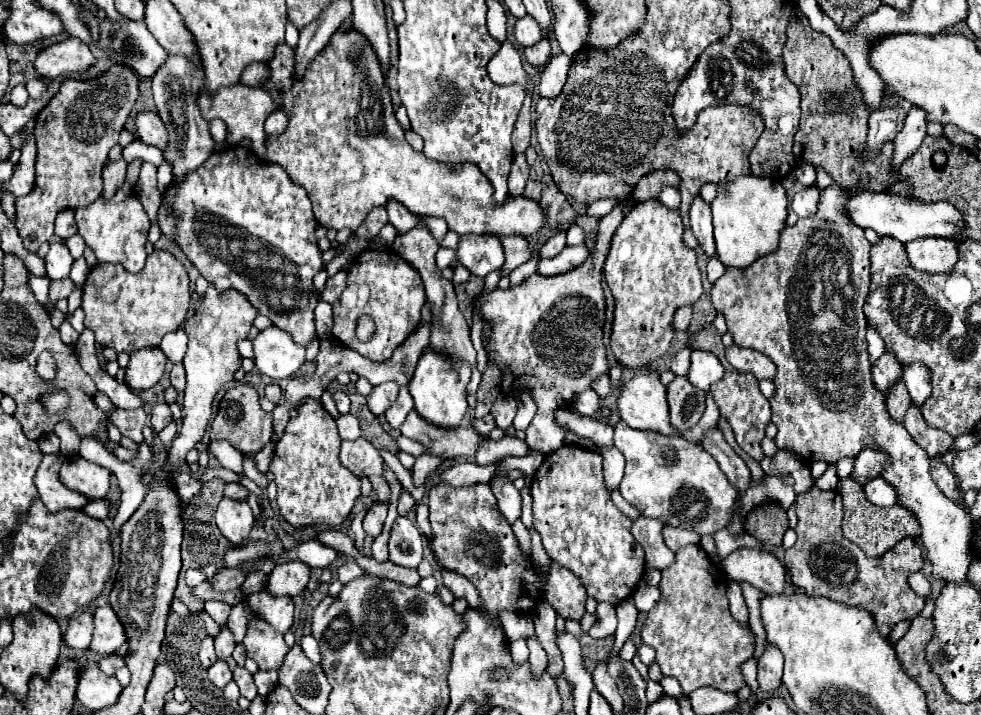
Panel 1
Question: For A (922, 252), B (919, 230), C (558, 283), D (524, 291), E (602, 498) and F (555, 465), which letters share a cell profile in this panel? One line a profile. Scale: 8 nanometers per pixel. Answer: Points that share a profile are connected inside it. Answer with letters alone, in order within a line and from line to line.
A
B
C D
E F

